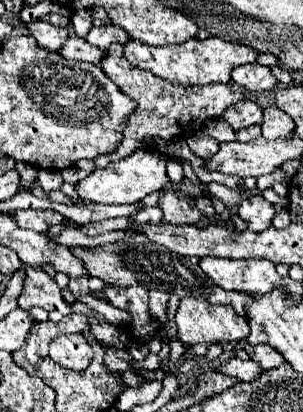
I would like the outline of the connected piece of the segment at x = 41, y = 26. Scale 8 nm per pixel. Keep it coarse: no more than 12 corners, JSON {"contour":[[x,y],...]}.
{"contour":[[38,19],[24,27],[48,51],[58,51],[68,29]]}

